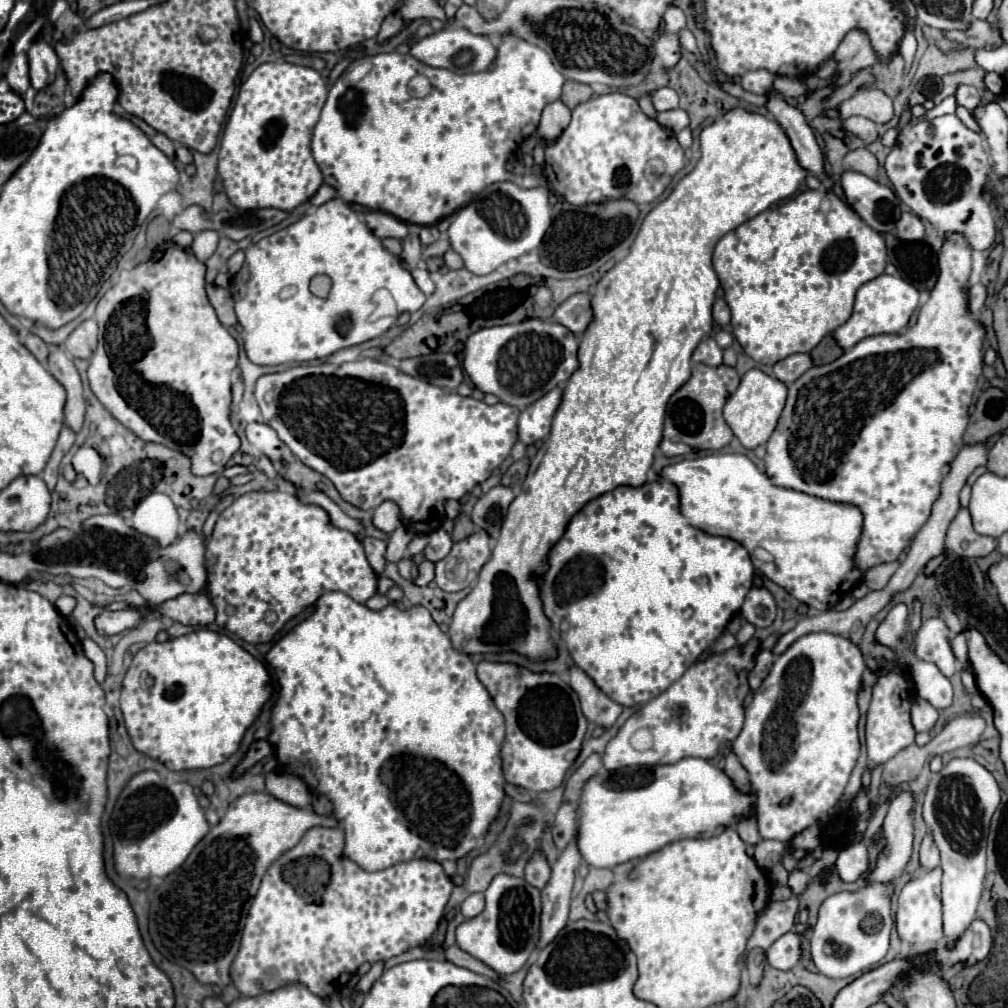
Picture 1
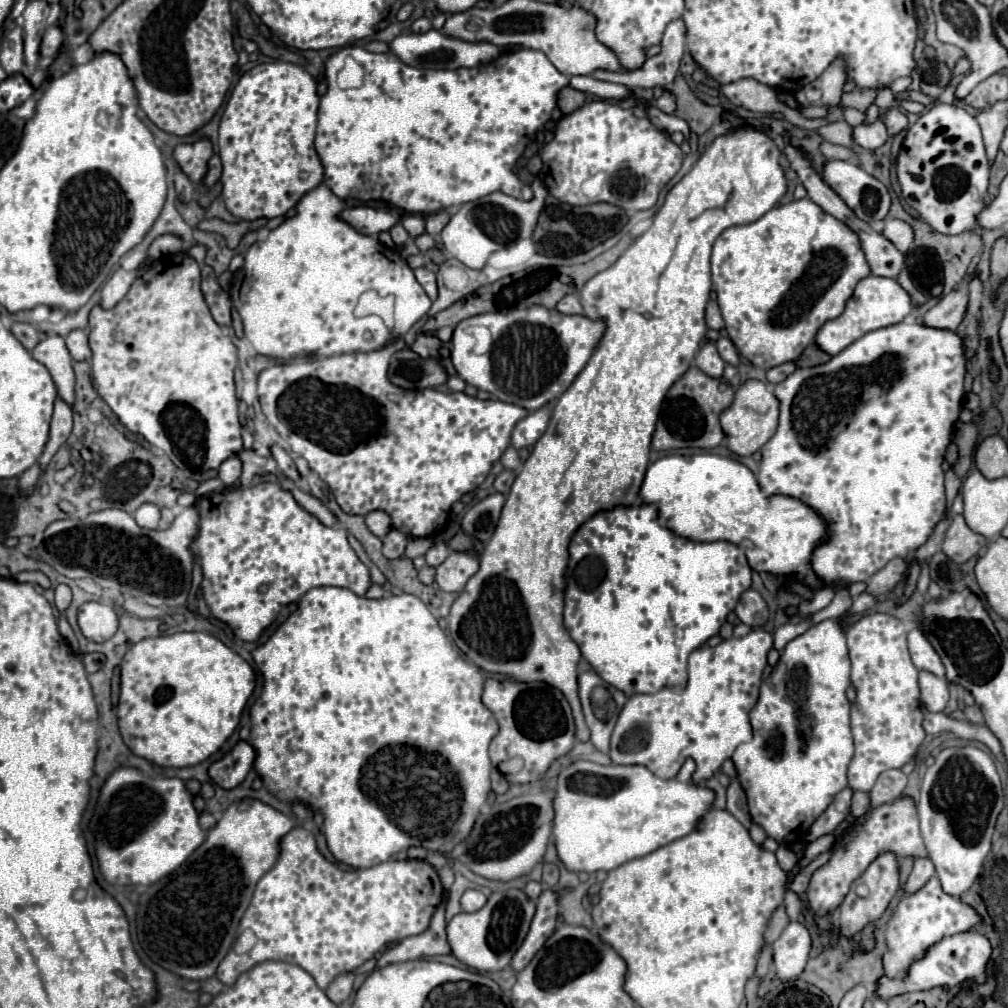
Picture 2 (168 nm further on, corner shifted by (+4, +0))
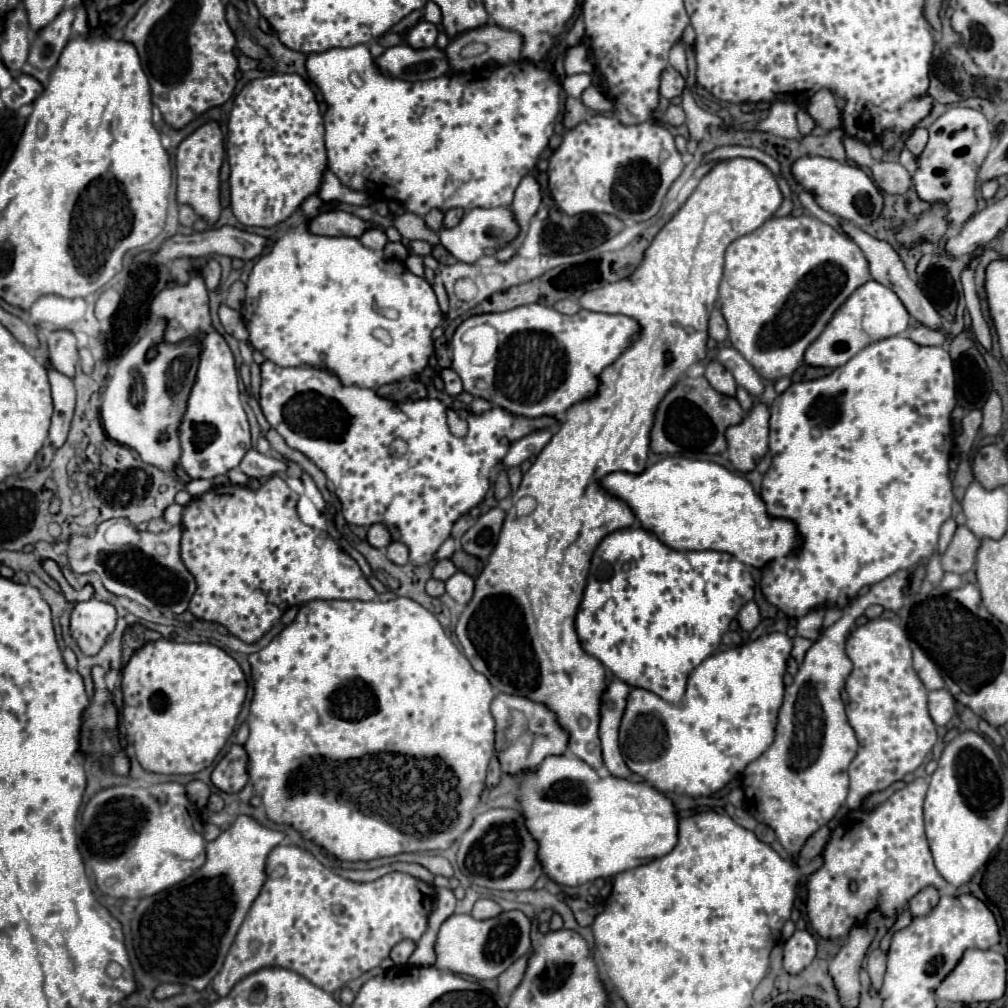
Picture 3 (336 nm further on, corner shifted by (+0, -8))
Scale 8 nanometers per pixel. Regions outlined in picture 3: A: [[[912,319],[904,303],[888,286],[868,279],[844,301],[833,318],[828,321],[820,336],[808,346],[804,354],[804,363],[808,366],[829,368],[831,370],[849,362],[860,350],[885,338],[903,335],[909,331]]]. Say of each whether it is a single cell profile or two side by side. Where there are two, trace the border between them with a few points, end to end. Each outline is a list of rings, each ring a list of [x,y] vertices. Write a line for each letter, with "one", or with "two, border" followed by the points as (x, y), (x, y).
A: one

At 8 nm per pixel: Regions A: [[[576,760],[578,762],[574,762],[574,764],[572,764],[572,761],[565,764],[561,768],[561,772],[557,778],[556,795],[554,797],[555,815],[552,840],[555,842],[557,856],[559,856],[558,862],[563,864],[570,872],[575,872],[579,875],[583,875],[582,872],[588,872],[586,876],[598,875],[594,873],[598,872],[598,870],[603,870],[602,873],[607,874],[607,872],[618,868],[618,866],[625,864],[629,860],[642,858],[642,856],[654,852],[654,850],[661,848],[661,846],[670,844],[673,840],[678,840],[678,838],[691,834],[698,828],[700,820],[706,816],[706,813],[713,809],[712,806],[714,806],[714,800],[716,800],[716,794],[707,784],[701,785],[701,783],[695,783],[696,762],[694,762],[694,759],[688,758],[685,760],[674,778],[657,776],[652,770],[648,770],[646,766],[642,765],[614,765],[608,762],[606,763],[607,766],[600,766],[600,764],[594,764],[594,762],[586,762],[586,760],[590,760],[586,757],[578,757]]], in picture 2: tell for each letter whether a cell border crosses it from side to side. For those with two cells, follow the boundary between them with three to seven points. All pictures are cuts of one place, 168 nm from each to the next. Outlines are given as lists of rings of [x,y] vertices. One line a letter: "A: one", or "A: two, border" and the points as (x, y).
A: one

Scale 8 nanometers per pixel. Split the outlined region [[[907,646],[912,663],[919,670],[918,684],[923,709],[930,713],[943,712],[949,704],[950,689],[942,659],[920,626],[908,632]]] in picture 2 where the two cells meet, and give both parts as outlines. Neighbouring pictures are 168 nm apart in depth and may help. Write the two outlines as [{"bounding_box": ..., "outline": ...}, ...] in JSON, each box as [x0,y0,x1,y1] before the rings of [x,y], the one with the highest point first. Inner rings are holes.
[{"bounding_box":[907,626,945,678],"outline":[[[916,626],[914,630],[908,632],[907,646],[912,663],[918,670],[926,670],[938,678],[945,678],[945,667],[942,659],[939,658],[938,652],[931,646],[920,626]]]},{"bounding_box":[918,670,950,713],"outline":[[[919,670],[918,684],[923,709],[930,713],[943,712],[950,697],[947,679],[938,678],[926,670]]]}]

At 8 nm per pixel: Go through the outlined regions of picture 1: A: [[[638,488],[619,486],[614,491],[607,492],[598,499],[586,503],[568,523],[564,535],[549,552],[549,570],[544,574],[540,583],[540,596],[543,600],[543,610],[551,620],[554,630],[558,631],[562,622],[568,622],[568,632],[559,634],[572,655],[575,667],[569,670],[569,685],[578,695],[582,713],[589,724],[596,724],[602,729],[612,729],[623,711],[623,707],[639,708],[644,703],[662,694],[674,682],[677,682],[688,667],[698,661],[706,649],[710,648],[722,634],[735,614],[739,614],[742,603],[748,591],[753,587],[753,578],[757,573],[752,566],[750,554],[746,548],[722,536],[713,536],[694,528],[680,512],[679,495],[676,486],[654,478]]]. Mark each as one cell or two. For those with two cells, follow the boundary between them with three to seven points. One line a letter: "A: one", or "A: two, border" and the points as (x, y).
A: two, border (575, 667), (580, 667), (610, 698), (613, 698), (623, 706)

